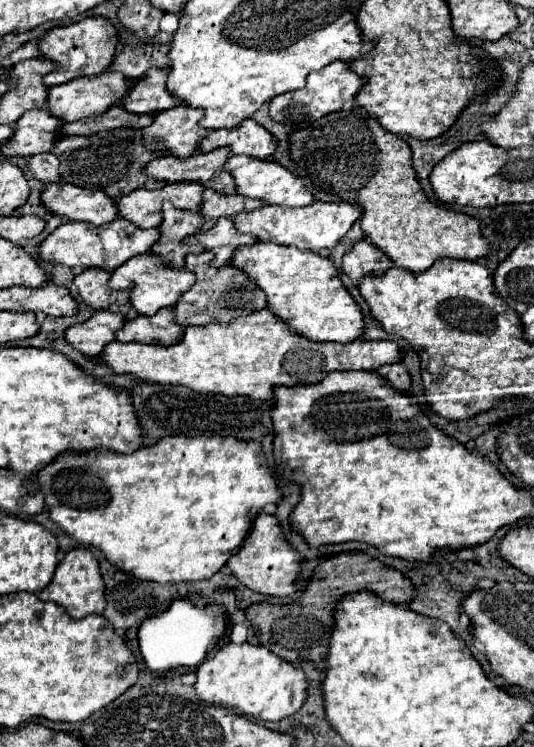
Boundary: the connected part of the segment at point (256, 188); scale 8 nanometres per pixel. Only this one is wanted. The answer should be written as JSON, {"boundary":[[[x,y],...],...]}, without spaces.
{"boundary":[[[234,155],[226,163],[226,171],[232,173],[232,177],[238,185],[238,193],[244,197],[256,197],[268,205],[282,205],[282,207],[304,207],[304,205],[314,203],[314,195],[306,189],[306,185],[300,181],[300,177],[290,173],[286,167],[282,167],[276,161]]]}

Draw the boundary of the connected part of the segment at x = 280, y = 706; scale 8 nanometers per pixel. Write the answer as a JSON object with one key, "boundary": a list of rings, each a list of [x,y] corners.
{"boundary":[[[228,643],[212,659],[206,659],[198,671],[196,693],[204,703],[226,705],[242,715],[260,721],[280,721],[294,715],[308,697],[308,677],[300,667],[280,659],[262,645]]]}

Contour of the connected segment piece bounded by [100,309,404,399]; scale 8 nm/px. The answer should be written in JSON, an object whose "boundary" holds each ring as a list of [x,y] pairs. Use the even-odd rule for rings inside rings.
{"boundary":[[[256,311],[232,323],[210,323],[204,327],[186,327],[184,337],[174,345],[146,345],[146,343],[120,343],[112,341],[100,355],[100,363],[112,367],[116,373],[130,373],[144,381],[172,383],[196,389],[198,393],[224,393],[248,395],[252,399],[274,399],[274,389],[280,385],[314,385],[332,371],[376,371],[382,365],[402,361],[402,351],[396,341],[352,341],[352,343],[316,343],[278,321],[272,311]]]}

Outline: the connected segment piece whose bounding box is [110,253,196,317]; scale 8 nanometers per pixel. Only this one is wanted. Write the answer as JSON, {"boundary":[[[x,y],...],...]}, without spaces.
{"boundary":[[[152,253],[132,257],[132,259],[126,261],[120,269],[116,269],[116,271],[112,273],[112,279],[110,279],[110,287],[112,287],[112,289],[126,289],[128,285],[132,285],[130,303],[138,309],[140,315],[146,315],[146,317],[156,315],[162,307],[174,307],[174,305],[178,303],[178,299],[180,299],[194,283],[196,283],[196,275],[194,275],[192,271],[172,269],[166,259],[156,257],[156,255],[152,255]]]}

